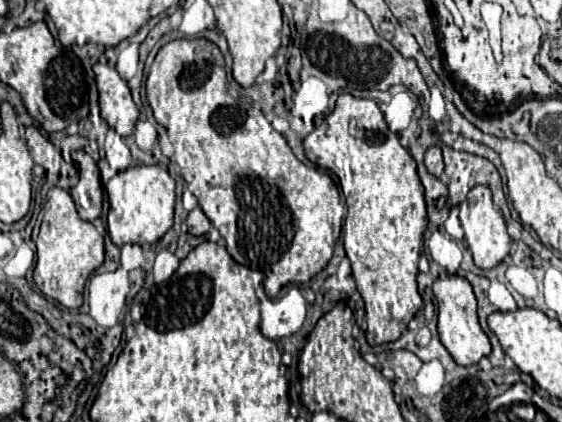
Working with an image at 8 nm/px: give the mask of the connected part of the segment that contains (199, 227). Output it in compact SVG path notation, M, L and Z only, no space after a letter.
M197 207L197 209L193 209L193 211L189 213L189 217L187 217L187 227L189 227L189 233L191 233L191 235L199 237L199 235L205 235L205 233L211 229L211 223L209 223L209 219L205 217L205 213Z

